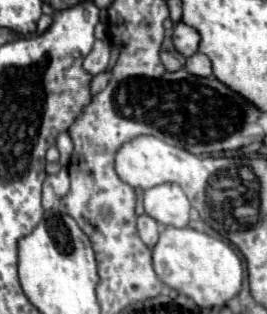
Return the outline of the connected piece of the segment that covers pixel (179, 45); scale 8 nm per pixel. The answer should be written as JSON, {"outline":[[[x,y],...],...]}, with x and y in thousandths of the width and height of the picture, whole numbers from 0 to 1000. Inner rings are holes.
{"outline":[[[674,67],[674,73],[659,80],[659,92],[652,92],[644,131],[652,131],[652,150],[659,150],[667,169],[682,169],[689,182],[712,182],[719,169],[742,162],[749,105],[742,105],[727,86],[712,86],[712,80],[697,80],[697,73]]]}

